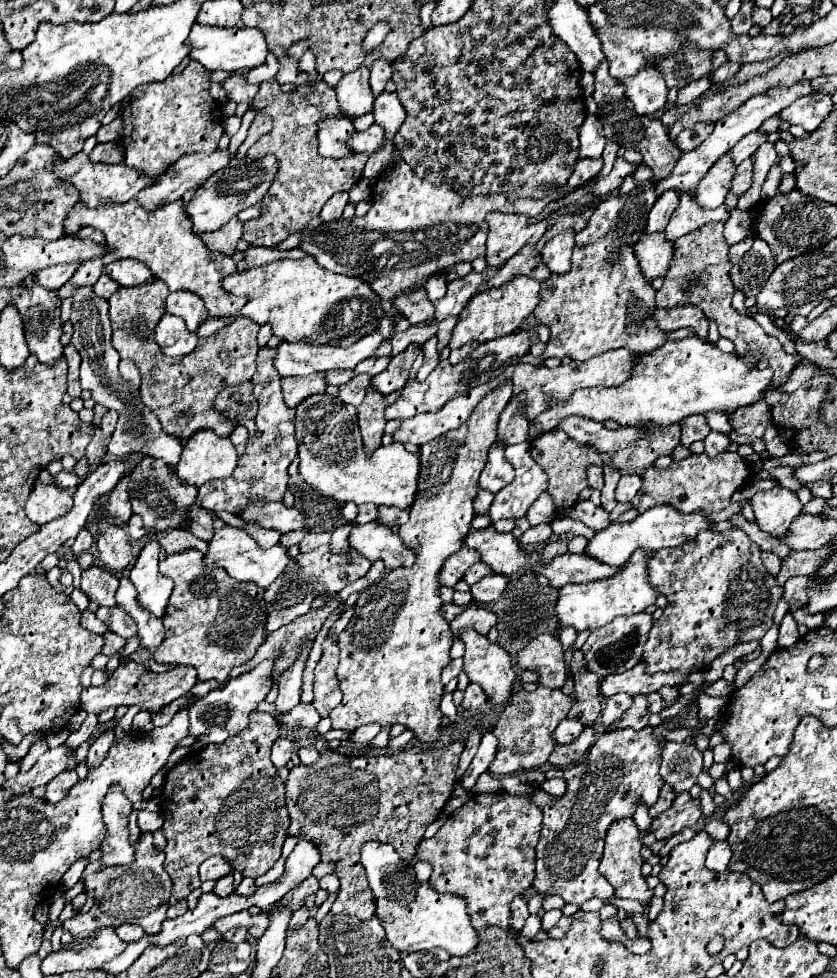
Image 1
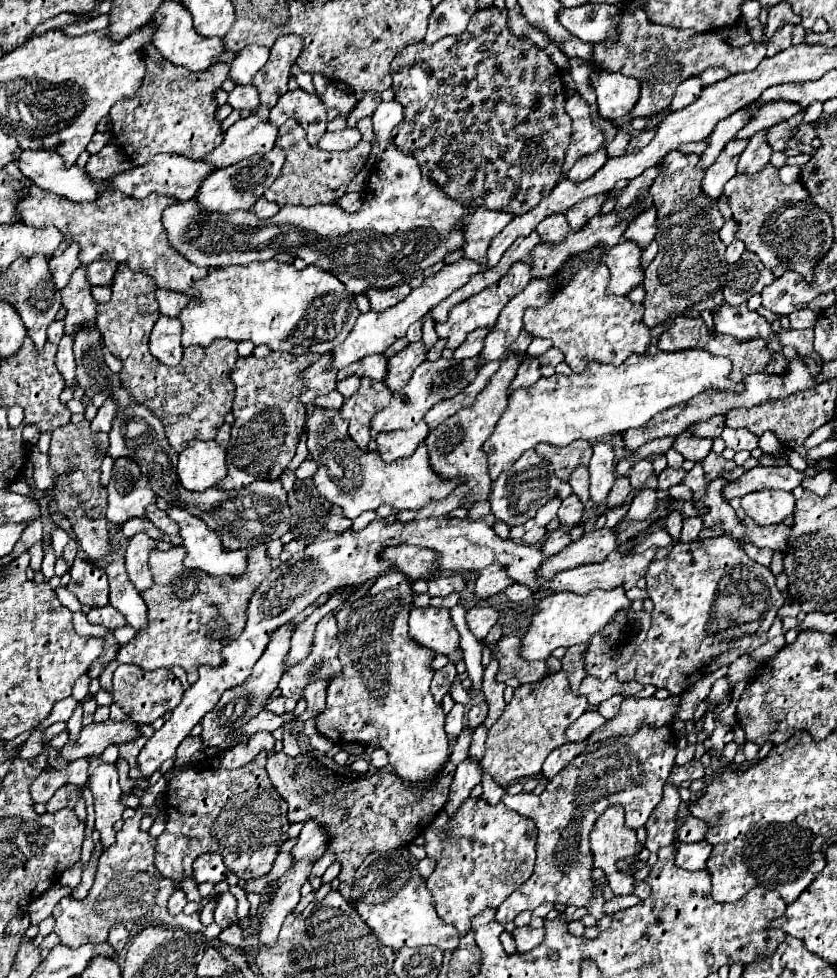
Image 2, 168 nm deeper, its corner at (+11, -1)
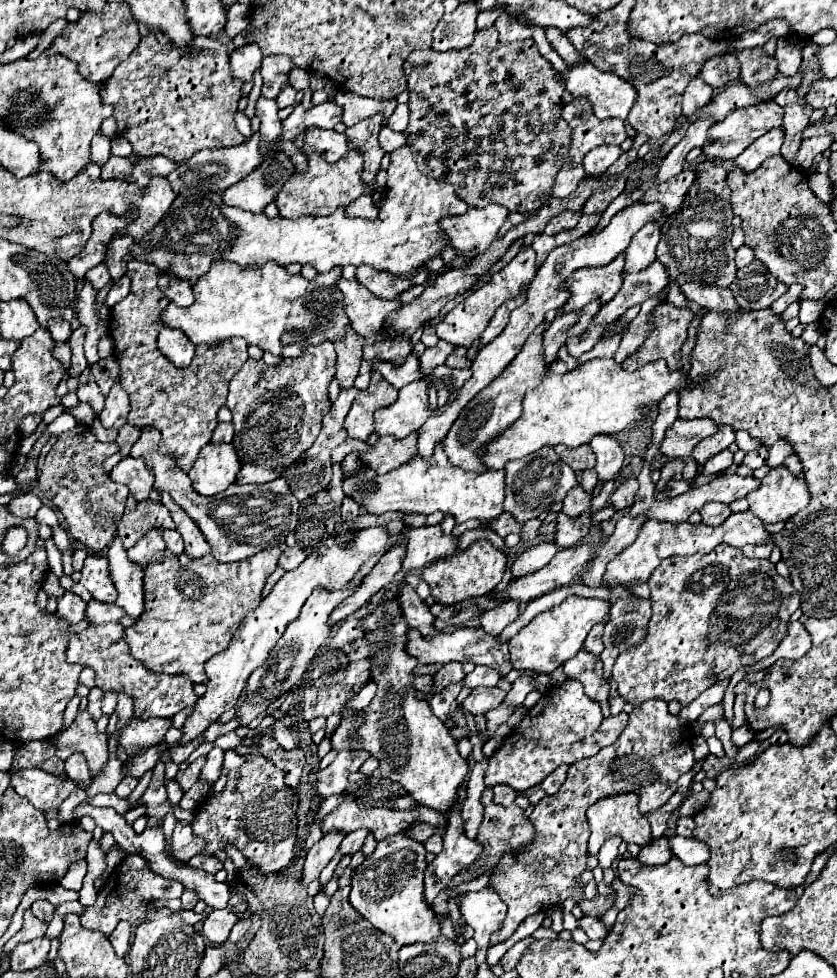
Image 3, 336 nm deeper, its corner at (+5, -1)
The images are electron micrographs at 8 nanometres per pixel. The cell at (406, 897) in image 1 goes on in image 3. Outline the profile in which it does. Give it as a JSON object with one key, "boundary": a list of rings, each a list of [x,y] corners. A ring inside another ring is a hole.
{"boundary":[[[405,834],[389,836],[377,842],[375,852],[355,870],[351,880],[351,906],[371,922],[377,930],[393,936],[399,944],[433,942],[441,934],[435,912],[423,898],[423,872],[425,872],[423,844],[407,838]]]}

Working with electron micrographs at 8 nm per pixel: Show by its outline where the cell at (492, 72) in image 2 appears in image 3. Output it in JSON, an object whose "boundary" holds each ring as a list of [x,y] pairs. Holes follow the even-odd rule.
{"boundary":[[[489,28],[477,32],[473,46],[465,50],[411,52],[405,60],[405,76],[411,110],[405,138],[425,176],[457,186],[457,196],[469,206],[483,208],[495,202],[511,212],[533,214],[547,202],[553,180],[567,158],[571,130],[559,116],[565,86],[555,78],[555,68],[539,54],[533,40],[501,44],[497,30]]]}

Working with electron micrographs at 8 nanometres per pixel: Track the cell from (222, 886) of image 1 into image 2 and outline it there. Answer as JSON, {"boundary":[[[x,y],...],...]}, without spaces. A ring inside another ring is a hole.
{"boundary":[[[211,896],[211,898],[207,900],[207,904],[203,906],[203,910],[201,910],[201,924],[203,924],[203,926],[207,926],[207,924],[211,924],[211,922],[213,922],[215,902],[217,902],[217,896]]]}

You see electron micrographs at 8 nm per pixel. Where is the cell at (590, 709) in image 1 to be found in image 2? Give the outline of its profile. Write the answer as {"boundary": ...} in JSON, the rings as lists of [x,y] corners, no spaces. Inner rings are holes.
{"boundary":[[[579,644],[579,646],[567,648],[567,654],[563,656],[563,672],[569,678],[573,694],[579,694],[579,684],[587,676],[583,668],[583,650],[585,650],[585,644]]]}

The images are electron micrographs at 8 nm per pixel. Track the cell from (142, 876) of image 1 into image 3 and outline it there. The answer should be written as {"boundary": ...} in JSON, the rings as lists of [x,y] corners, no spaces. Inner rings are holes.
{"boundary":[[[129,854],[121,862],[119,870],[113,876],[109,876],[107,884],[103,886],[103,890],[97,896],[95,906],[85,910],[85,914],[81,916],[81,924],[87,930],[97,930],[97,932],[103,932],[105,936],[109,936],[121,920],[127,920],[131,926],[139,926],[147,918],[147,914],[153,912],[153,908],[149,906],[151,902],[181,898],[181,894],[183,894],[183,886],[179,882],[167,880],[159,874],[153,874],[141,856]]]}

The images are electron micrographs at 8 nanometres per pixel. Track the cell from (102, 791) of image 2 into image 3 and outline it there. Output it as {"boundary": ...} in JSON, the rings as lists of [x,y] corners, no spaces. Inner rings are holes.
{"boundary":[[[79,710],[73,724],[57,734],[53,744],[57,750],[57,758],[61,760],[67,760],[71,754],[81,752],[89,764],[91,776],[95,776],[103,768],[109,756],[107,736],[97,732],[95,720],[87,710]]]}

